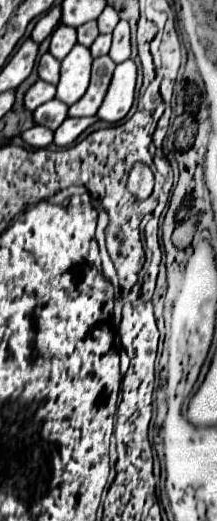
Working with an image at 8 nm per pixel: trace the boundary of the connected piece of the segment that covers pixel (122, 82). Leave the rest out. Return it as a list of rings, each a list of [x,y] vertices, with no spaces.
[[[131,59],[125,61],[123,65],[115,67],[107,95],[97,111],[99,119],[103,119],[107,123],[117,123],[129,113],[129,109],[133,105],[135,79],[137,79],[137,67]]]

